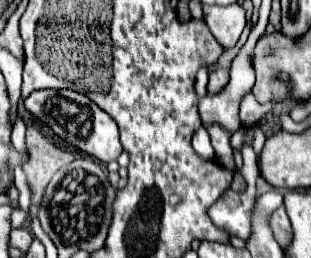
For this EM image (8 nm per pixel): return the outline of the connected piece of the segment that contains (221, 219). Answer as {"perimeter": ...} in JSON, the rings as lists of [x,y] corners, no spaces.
{"perimeter":[[[248,180],[248,190],[244,194],[226,190],[224,196],[210,208],[210,218],[216,226],[228,230],[232,236],[248,240],[252,236],[252,212],[256,198],[256,186],[252,180]]]}

